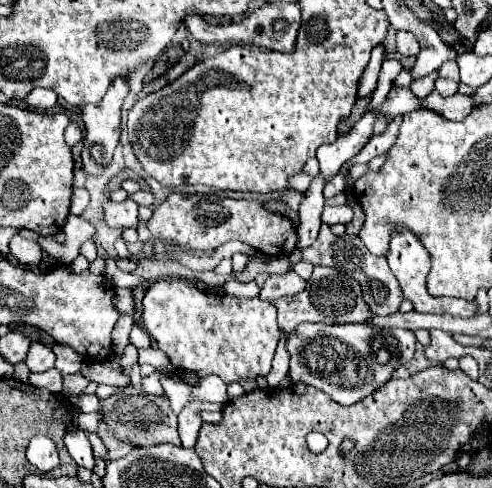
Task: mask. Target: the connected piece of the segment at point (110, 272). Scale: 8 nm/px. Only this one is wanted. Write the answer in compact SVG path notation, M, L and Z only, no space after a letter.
M106 257L106 277L116 285L116 287L138 287L144 283L144 279L136 273L124 273L116 267L116 261L112 257Z

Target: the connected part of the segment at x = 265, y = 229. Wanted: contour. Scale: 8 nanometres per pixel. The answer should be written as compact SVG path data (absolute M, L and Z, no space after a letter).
M172 193L160 203L150 221L150 233L164 241L192 251L212 253L226 241L242 241L268 257L290 255L296 249L296 227L284 215L268 211L260 201L236 201L218 195L178 195Z

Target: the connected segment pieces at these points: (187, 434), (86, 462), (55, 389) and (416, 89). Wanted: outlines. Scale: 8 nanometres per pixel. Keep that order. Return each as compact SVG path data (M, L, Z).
M190 401L180 413L178 413L178 423L180 423L180 439L182 447L194 447L198 429L202 427L202 413L210 411L222 411L224 403L208 403L208 401Z
M76 429L76 431L70 431L66 437L64 437L64 443L68 447L68 453L72 455L72 459L84 467L84 469L90 469L94 471L94 457L92 457L92 445L86 437L86 433L82 429Z
M48 369L44 373L30 373L28 383L32 387L48 389L50 393L62 393L62 375L58 373L58 369Z
M436 70L428 76L415 80L410 84L410 90L420 98L425 98L433 89L434 82L439 77L439 70Z

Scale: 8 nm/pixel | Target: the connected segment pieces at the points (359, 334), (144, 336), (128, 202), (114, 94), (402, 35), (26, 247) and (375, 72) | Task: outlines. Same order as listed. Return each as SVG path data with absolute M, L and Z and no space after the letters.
M300 323L292 333L280 333L290 353L292 383L314 385L342 405L352 405L384 385L394 369L412 359L416 343L414 333L406 329L380 329L380 341L376 343L376 329L368 325Z
M139 325L132 327L132 333L130 333L130 341L136 345L136 348L148 348L151 345L151 339L148 337L148 333L145 329Z
M127 198L122 203L108 201L104 205L104 217L110 227L134 227L138 225L138 207L134 205L131 198Z
M118 77L110 89L106 91L104 99L100 105L86 105L82 109L82 121L86 127L86 137L84 137L84 147L82 147L82 163L84 163L84 171L88 175L100 175L104 165L110 165L112 161L112 153L118 145L120 139L120 109L122 109L122 101L128 95L128 85L124 77Z
M398 31L396 33L396 51L400 55L418 55L418 39L414 37L414 33L408 33L408 31Z
M16 237L10 243L10 255L16 257L20 263L38 265L38 261L42 257L42 247L36 241L28 241L24 237Z
M380 43L380 45L376 45L376 47L372 49L370 63L366 65L366 69L364 69L362 77L360 77L358 97L370 97L370 95L376 91L376 81L378 81L382 63L384 63L384 45Z

